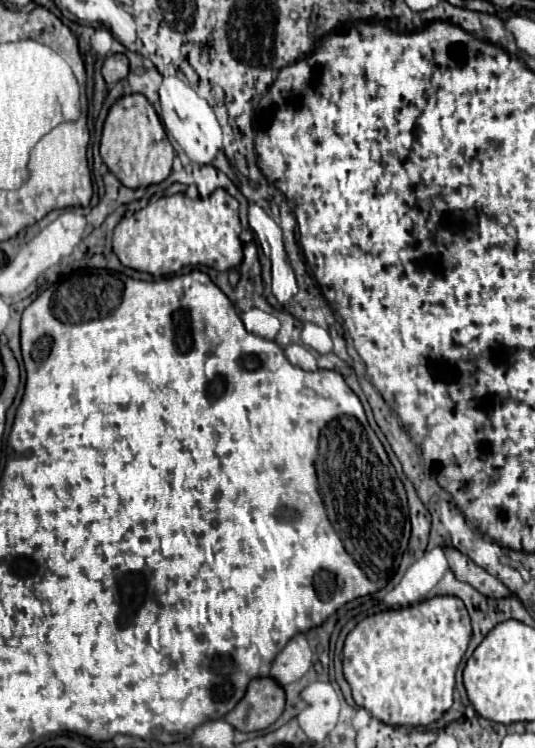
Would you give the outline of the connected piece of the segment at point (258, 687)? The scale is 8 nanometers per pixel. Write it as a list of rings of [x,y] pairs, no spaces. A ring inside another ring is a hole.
[[[253,678],[243,700],[225,716],[241,732],[265,730],[285,708],[285,690],[271,678]]]

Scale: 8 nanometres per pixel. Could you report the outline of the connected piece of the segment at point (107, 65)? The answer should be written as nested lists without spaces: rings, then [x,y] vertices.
[[[125,54],[109,56],[103,63],[101,73],[109,86],[113,86],[115,82],[123,80],[129,74],[129,60],[127,56]]]

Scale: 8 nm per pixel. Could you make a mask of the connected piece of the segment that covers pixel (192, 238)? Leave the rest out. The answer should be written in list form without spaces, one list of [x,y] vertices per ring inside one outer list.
[[[223,188],[215,190],[209,198],[197,198],[191,200],[185,194],[173,194],[163,196],[157,202],[145,206],[143,210],[135,212],[131,218],[123,218],[115,230],[113,230],[113,252],[121,260],[123,266],[129,266],[139,272],[149,272],[153,276],[167,276],[183,266],[209,266],[215,270],[229,270],[233,266],[239,266],[243,260],[243,246],[239,242],[239,202],[229,196]]]

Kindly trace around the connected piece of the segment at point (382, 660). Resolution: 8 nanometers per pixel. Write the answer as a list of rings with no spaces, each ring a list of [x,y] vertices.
[[[435,596],[409,608],[385,610],[361,620],[345,638],[343,674],[351,686],[357,706],[369,710],[385,724],[427,726],[439,720],[453,704],[455,672],[471,640],[471,622],[463,600],[455,596]]]

